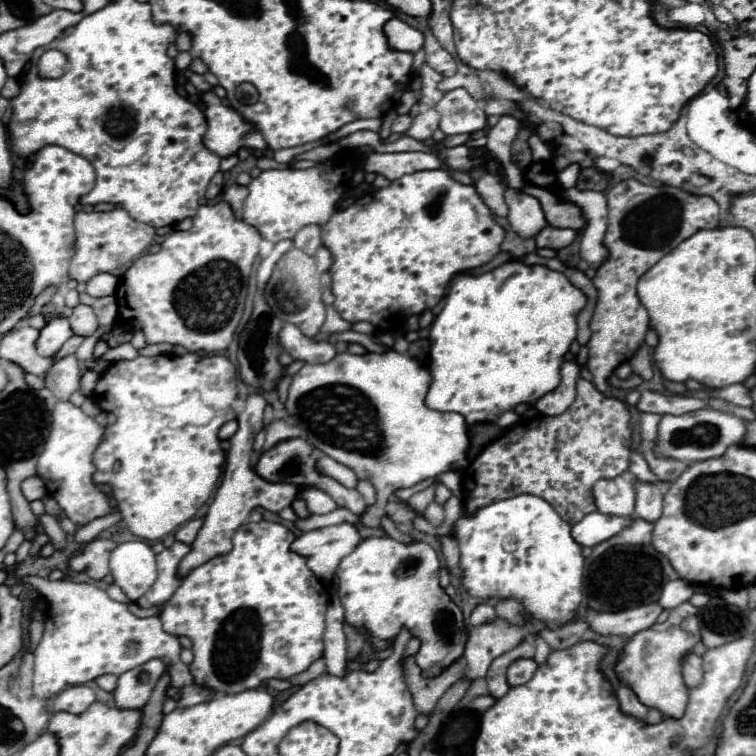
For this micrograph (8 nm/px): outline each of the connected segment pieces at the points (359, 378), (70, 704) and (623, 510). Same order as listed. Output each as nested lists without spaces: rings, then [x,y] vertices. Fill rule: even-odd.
[[[387,349],[385,353],[365,353],[365,355],[353,355],[353,353],[345,351],[345,353],[337,353],[329,363],[321,363],[321,365],[307,363],[307,365],[303,365],[301,371],[293,375],[293,381],[291,381],[291,387],[289,387],[289,397],[285,401],[285,409],[287,409],[289,417],[293,419],[293,423],[303,427],[303,437],[309,445],[317,447],[319,451],[323,451],[325,455],[329,455],[337,463],[355,471],[355,475],[359,479],[371,481],[377,489],[377,501],[379,501],[377,505],[381,505],[381,503],[387,503],[389,495],[393,495],[399,489],[399,485],[411,487],[411,485],[415,485],[415,483],[419,483],[427,477],[437,477],[439,473],[445,473],[451,467],[465,467],[467,465],[467,449],[469,449],[467,423],[465,423],[463,415],[459,415],[459,413],[439,413],[439,411],[433,411],[425,405],[425,395],[427,395],[429,383],[431,383],[431,377],[429,377],[429,371],[425,369],[425,365],[421,365],[419,361],[415,361],[407,355],[401,355],[393,349]]]
[[[73,685],[65,689],[53,703],[53,711],[67,711],[67,713],[85,713],[87,707],[95,701],[95,691],[87,685]]]
[[[625,477],[601,479],[593,485],[593,497],[599,513],[633,517],[635,507],[635,485]]]

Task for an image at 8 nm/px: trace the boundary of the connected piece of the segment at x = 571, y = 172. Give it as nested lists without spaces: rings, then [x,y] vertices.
[[[569,165],[567,169],[563,169],[563,171],[557,175],[557,183],[559,183],[559,187],[569,189],[569,187],[575,187],[577,177],[579,177],[579,165]]]

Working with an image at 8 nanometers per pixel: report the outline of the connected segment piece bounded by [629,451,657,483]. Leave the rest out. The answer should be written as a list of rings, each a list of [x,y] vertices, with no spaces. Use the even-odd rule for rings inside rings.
[[[633,451],[631,453],[631,463],[629,463],[629,471],[633,473],[633,477],[641,483],[657,483],[657,477],[653,477],[653,473],[649,471],[645,459],[641,457],[641,453]]]

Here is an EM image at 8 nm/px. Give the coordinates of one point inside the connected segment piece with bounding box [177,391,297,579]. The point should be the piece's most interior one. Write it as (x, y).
(242, 490)

